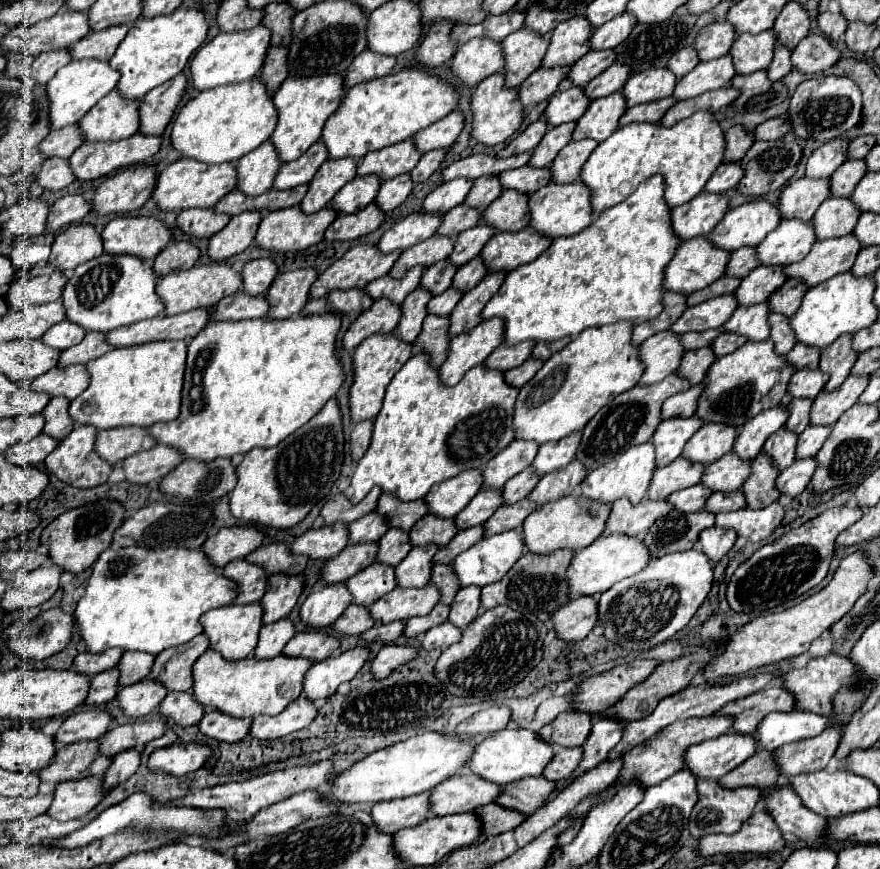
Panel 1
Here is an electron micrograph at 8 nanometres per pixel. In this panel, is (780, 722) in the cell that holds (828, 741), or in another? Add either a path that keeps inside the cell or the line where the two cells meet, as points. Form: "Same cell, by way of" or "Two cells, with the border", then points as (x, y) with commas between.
Two cells, with the border (775, 750), (802, 739), (817, 737), (822, 734), (822, 731), (827, 730), (833, 724)

